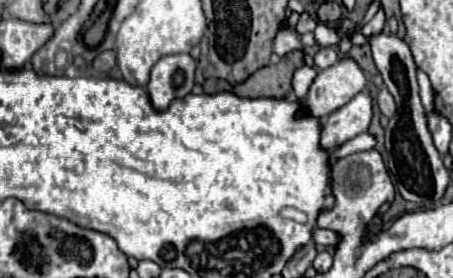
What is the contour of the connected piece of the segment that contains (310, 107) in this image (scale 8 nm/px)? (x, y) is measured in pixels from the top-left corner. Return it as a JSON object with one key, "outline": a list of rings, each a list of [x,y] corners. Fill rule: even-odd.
{"outline":[[[349,57],[317,73],[305,99],[299,101],[299,115],[307,111],[311,117],[329,117],[333,111],[349,103],[365,89],[363,69]]]}

